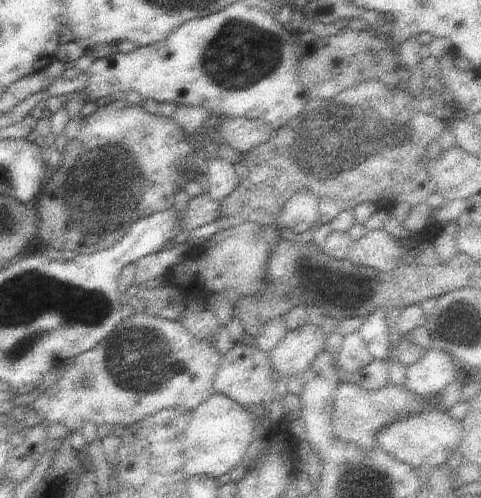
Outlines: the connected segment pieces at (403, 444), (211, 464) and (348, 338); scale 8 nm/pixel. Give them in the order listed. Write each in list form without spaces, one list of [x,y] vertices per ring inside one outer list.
[[[433,409],[419,414],[411,413],[404,419],[395,419],[389,427],[376,434],[376,444],[395,460],[407,463],[415,470],[427,467],[429,470],[442,465],[449,456],[457,451],[461,440],[462,424],[453,417],[449,409]]]
[[[213,393],[211,398],[193,410],[189,426],[184,432],[182,449],[186,480],[196,474],[217,478],[234,469],[245,458],[247,447],[255,439],[255,426],[255,416],[244,406],[227,395]]]
[[[357,330],[343,336],[342,343],[334,352],[334,355],[336,356],[338,367],[346,370],[350,375],[361,370],[374,359]]]

